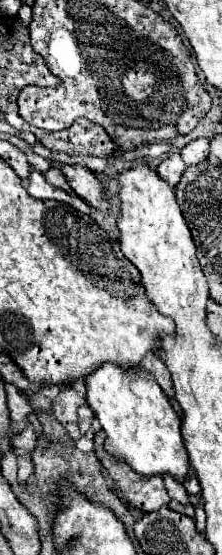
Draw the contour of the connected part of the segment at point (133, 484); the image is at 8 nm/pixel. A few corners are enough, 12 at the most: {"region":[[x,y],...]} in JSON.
{"region":[[95,451],[129,507],[157,511],[171,501],[163,477],[141,477],[125,461]]}

